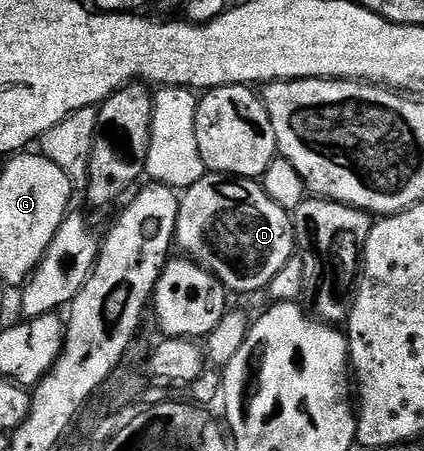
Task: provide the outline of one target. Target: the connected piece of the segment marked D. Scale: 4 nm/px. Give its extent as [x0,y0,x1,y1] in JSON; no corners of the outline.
[174,173,296,293]

